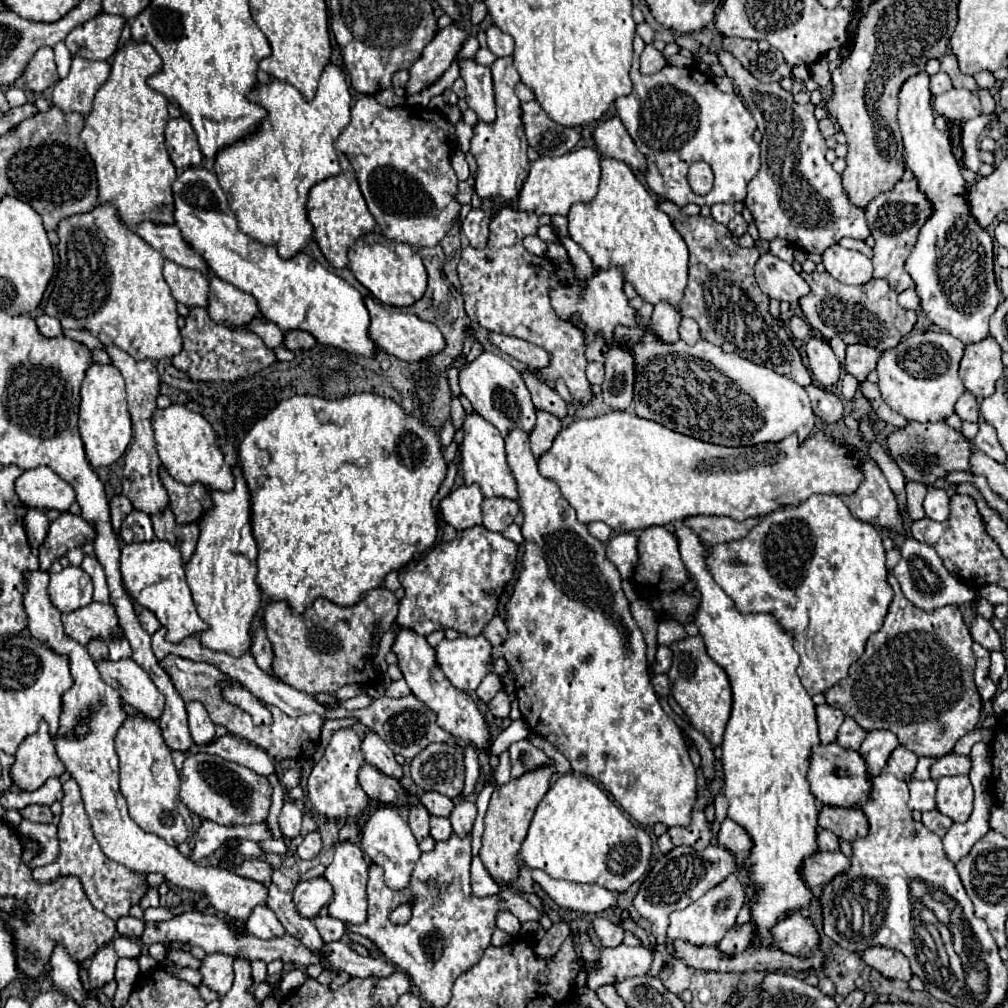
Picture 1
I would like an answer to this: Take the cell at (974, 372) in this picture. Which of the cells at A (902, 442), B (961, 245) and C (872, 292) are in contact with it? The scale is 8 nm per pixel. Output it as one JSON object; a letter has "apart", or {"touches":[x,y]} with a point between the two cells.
{"A":"apart","B":{"touches":[978,341]},"C":"apart"}

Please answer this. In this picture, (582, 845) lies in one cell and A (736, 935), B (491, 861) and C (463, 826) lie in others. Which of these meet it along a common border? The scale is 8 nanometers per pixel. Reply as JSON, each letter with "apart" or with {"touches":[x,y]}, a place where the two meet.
{"A":"apart","B":{"touches":[534,813]},"C":"apart"}

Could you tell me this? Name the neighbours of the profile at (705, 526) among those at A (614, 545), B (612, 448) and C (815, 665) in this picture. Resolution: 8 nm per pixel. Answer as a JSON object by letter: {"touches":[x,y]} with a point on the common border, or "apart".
{"A":"apart","B":{"touches":[721,515]},"C":{"touches":[737,538]}}

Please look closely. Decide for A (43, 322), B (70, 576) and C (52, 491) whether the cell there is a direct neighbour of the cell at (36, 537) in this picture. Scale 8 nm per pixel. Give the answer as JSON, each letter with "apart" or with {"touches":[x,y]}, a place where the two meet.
{"A":"apart","B":"apart","C":{"touches":[37,508]}}

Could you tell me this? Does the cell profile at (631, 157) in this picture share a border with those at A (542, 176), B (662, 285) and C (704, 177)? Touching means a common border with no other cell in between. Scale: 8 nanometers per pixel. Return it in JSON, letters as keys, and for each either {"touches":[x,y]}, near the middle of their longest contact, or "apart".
{"A":{"touches":[598,151]},"B":{"touches":[619,160]},"C":"apart"}

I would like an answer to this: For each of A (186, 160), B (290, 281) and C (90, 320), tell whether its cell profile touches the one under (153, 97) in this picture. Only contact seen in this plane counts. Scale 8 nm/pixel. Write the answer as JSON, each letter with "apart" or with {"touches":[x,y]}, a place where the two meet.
{"A":{"touches":[166,147]},"B":{"touches":[173,197]},"C":{"touches":[117,212]}}

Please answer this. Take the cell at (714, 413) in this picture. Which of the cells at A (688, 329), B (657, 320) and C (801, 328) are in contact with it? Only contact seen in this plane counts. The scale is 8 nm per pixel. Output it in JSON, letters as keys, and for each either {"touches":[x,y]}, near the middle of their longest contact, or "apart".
{"A":{"touches":[690,344]},"B":{"touches":[660,340]},"C":"apart"}

